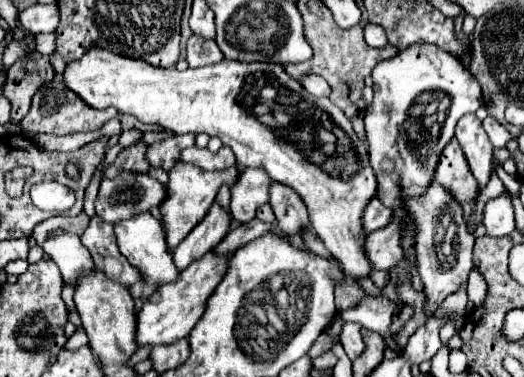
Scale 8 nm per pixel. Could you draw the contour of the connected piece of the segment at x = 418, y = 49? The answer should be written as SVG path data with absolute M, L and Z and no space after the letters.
M417 44L409 46L401 52L397 52L393 58L383 60L373 70L373 102L369 104L369 110L365 114L365 132L367 132L367 144L369 144L369 162L377 176L377 196L381 202L389 208L393 208L393 214L409 224L409 218L405 218L405 210L401 210L401 196L419 196L421 190L433 182L433 172L437 158L445 144L453 138L453 130L461 116L477 112L477 108L483 106L481 98L481 86L473 78L469 70L463 68L459 58L453 58L453 54L439 50L437 46L429 44Z

